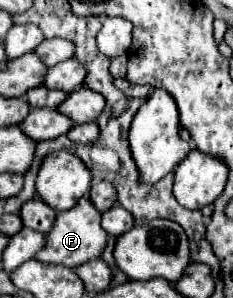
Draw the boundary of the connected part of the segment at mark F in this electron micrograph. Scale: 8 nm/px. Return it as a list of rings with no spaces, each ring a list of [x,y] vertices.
[[[83,196],[83,200],[79,200],[75,208],[57,214],[55,226],[51,228],[51,232],[47,232],[45,248],[35,256],[35,260],[45,264],[63,264],[69,268],[77,268],[87,260],[99,258],[105,246],[107,246],[107,232],[103,232],[101,226],[101,212],[91,204],[89,196]]]

